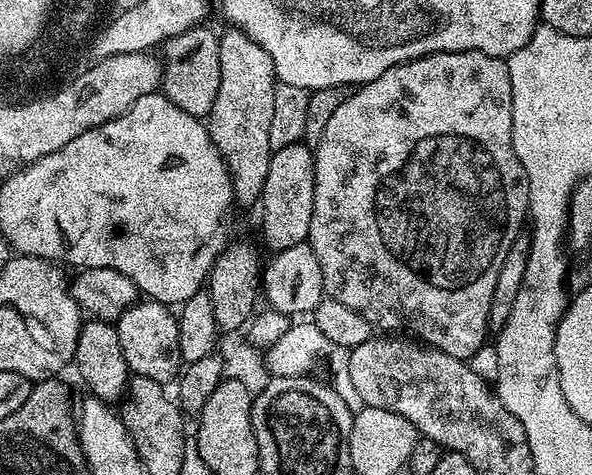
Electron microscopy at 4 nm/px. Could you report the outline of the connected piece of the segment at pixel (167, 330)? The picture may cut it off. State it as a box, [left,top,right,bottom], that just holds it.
[115,300,183,384]

